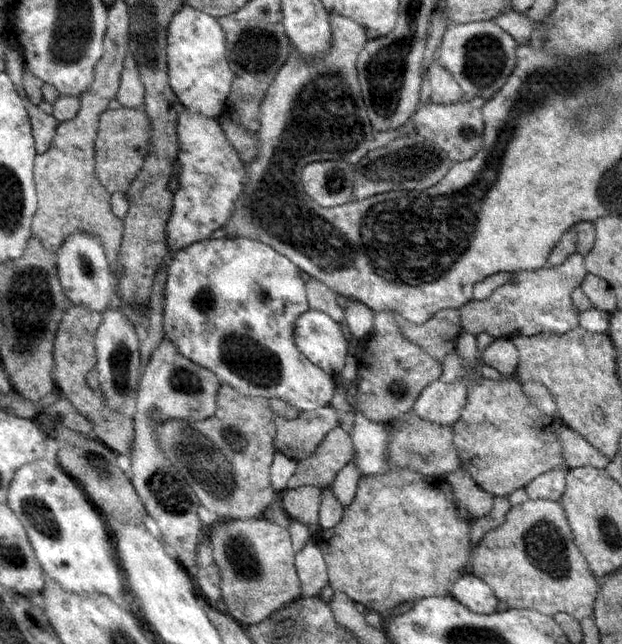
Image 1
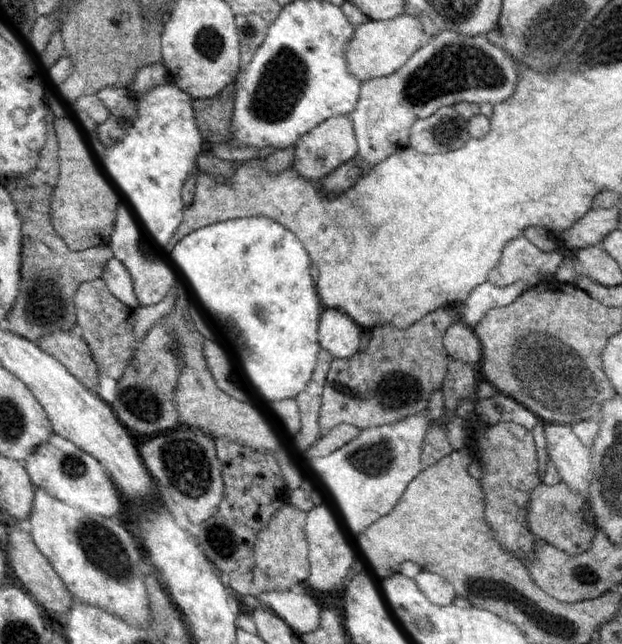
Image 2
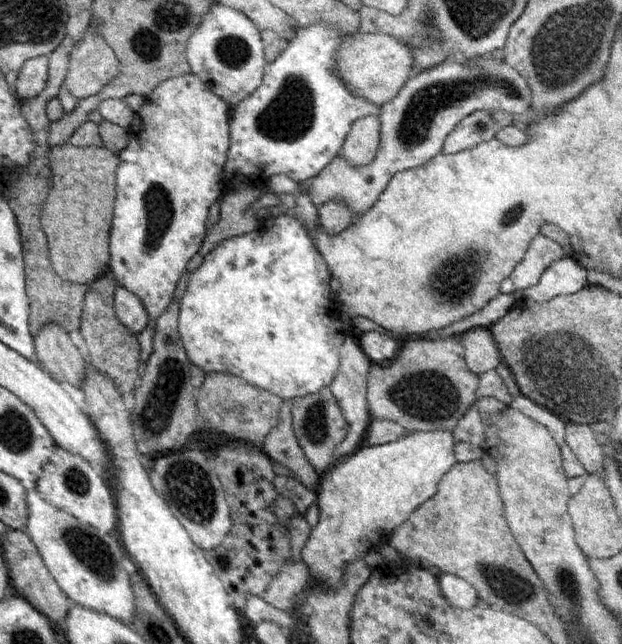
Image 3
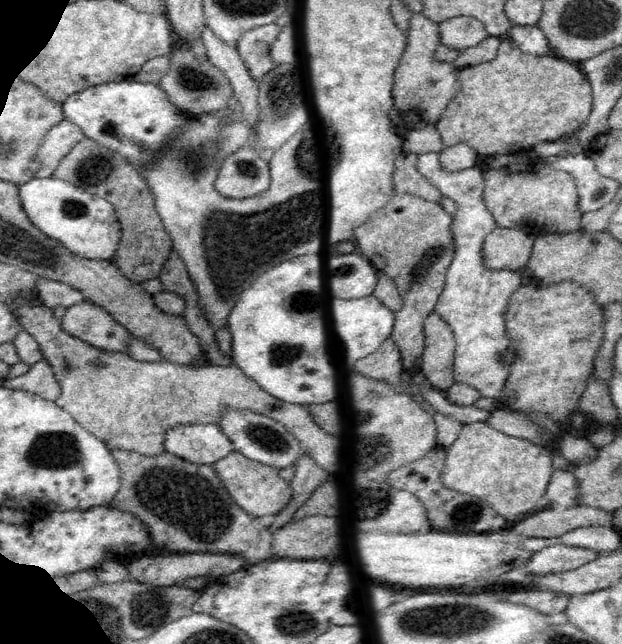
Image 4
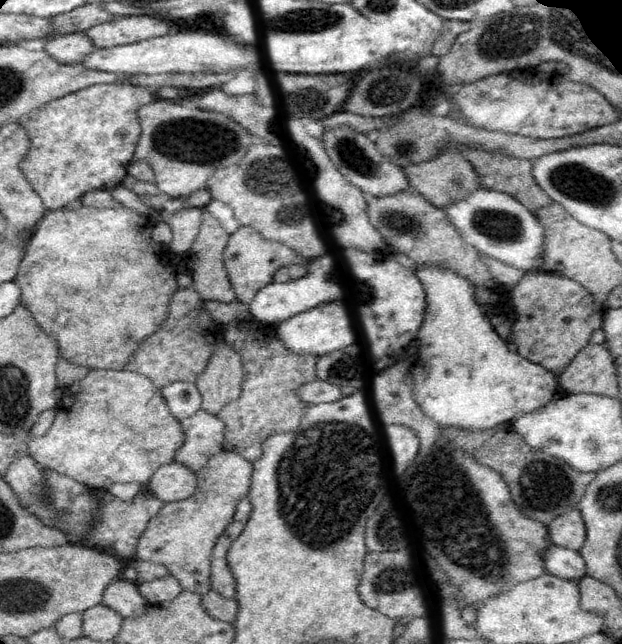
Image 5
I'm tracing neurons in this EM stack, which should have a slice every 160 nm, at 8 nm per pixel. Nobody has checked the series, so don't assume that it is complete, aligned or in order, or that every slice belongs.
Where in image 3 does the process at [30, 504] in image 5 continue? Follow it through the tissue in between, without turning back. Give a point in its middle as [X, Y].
[567, 355]

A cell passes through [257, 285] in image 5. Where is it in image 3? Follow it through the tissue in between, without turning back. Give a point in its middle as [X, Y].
[428, 388]

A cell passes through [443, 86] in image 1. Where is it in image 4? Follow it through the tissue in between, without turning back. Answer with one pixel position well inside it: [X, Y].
[254, 45]

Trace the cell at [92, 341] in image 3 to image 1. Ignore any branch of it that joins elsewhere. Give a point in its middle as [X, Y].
[75, 351]

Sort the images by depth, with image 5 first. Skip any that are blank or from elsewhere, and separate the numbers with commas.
5, 1, 4, 2, 3

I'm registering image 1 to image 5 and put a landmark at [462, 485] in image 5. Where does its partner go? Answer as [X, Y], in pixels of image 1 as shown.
[304, 109]

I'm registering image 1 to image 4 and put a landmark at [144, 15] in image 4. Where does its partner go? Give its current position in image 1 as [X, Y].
[400, 0]

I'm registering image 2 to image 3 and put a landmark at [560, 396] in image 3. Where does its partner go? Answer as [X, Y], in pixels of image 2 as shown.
[532, 392]

